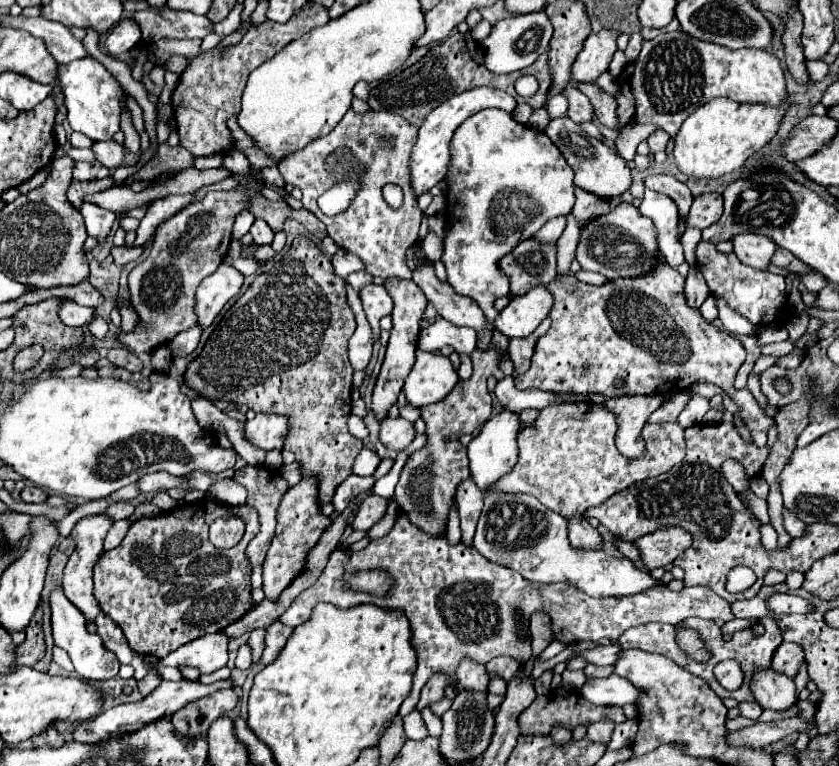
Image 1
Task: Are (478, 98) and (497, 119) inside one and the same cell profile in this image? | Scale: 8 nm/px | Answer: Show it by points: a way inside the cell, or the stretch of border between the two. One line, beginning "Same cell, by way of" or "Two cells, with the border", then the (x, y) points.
Two cells, with the border (445, 178), (450, 169), (451, 143), (458, 126), (461, 126), (462, 122), (488, 108), (502, 109), (504, 112), (512, 113)

